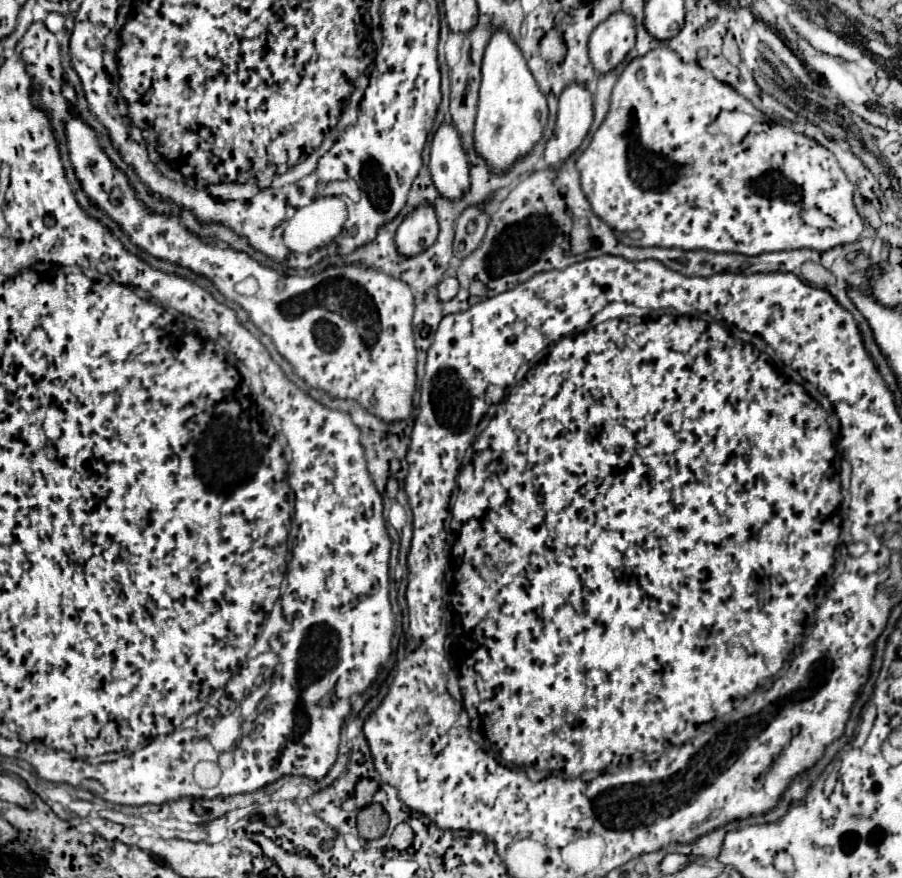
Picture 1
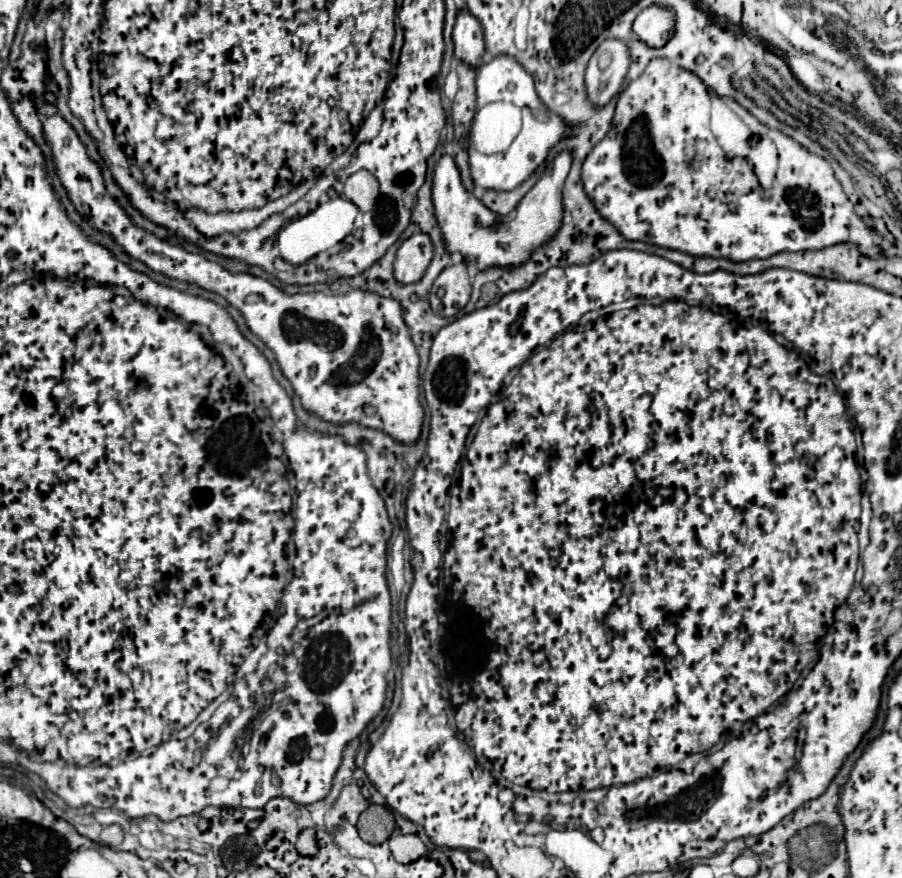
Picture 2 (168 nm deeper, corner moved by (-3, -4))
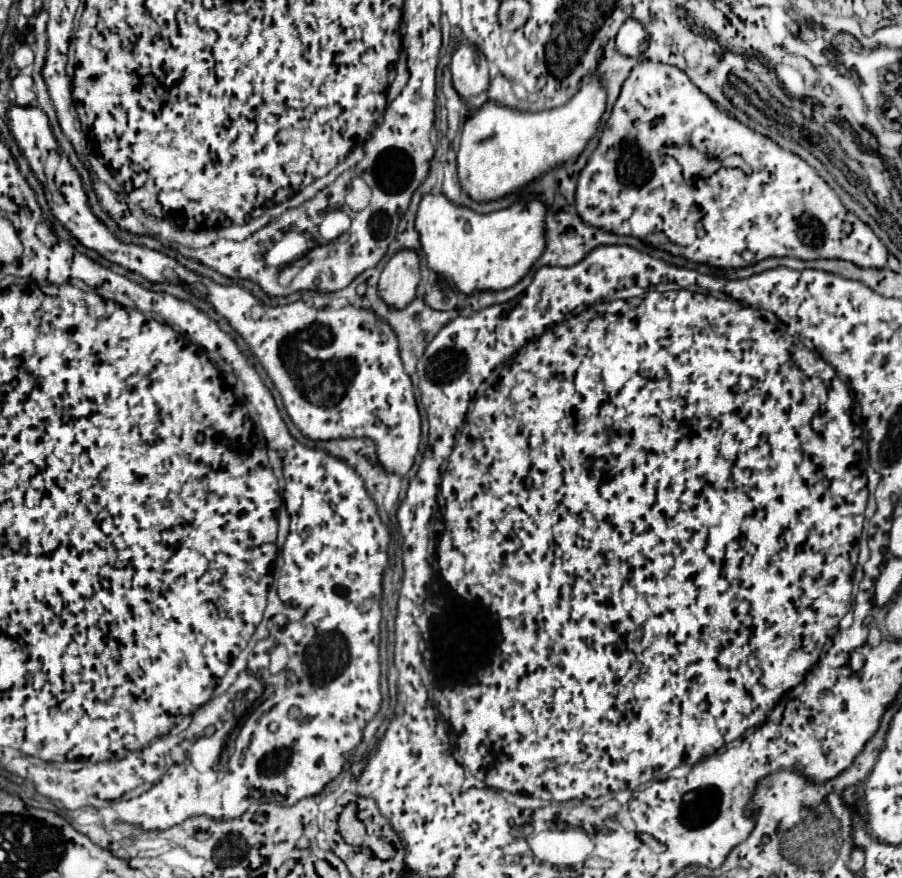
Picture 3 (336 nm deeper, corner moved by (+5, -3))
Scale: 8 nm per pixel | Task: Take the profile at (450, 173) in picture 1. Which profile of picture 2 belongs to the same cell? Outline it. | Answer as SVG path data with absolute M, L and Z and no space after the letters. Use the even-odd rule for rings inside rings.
M564 150L556 154L554 162L546 166L542 178L536 186L522 198L516 208L516 216L508 224L496 224L496 214L490 212L480 200L468 192L460 180L460 170L452 156L442 154L434 168L434 186L432 200L438 226L442 230L448 252L460 252L466 262L478 260L478 268L484 270L488 266L520 266L530 258L534 248L546 244L558 230L562 220L562 200L560 192L564 180L568 178L572 166L572 152Z

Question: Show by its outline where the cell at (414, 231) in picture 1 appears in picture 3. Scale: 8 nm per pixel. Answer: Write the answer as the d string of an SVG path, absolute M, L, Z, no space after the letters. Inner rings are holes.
M398 251L384 267L378 281L378 295L392 309L404 309L416 295L420 263L414 251Z

